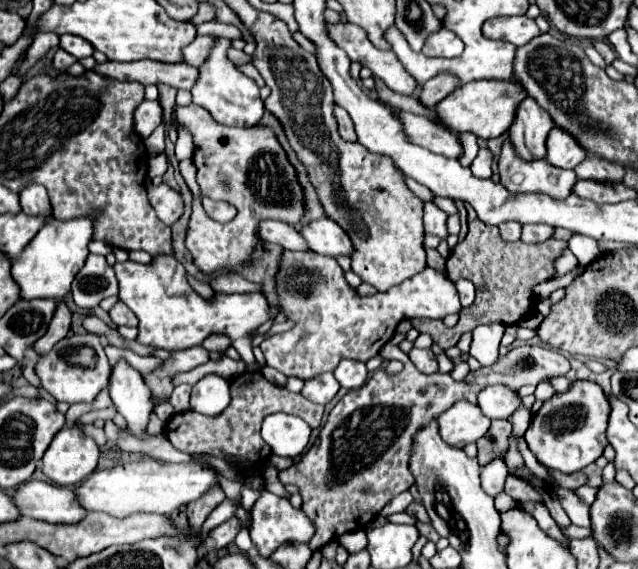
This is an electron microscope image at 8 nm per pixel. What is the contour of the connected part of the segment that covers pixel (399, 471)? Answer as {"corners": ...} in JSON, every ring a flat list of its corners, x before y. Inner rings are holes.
{"corners":[[524,344,512,348,506,356,500,356,496,366,480,366,462,382,456,382,450,374,422,374,406,358,404,370,388,376,385,369,378,369,368,378,368,382,356,390,350,390,338,400,330,410,326,424,322,426,316,442,294,462,288,470,282,470,282,484,298,484,304,498,304,514,316,526,316,538,308,542,312,550,322,548,334,536,342,536,352,530,366,530,376,514,390,502,396,494,408,490,414,484,412,472,408,470,408,450,412,448,412,438,420,426,428,426,432,418,438,418,458,400,468,400,476,404,476,394,484,386,502,384,510,390,518,390,524,384,538,384,550,376,564,376,570,370,570,362,548,348],[544,366,552,366,550,372,542,372],[370,486,370,492,362,488]]}

